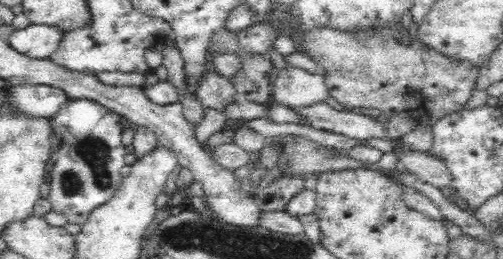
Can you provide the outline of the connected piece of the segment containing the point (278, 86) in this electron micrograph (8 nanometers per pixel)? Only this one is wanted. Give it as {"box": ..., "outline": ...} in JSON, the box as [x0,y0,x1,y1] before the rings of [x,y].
{"box":[270,66,329,107],"outline":[[[295,66],[273,72],[270,93],[271,100],[286,107],[303,107],[329,97],[323,75]]]}

